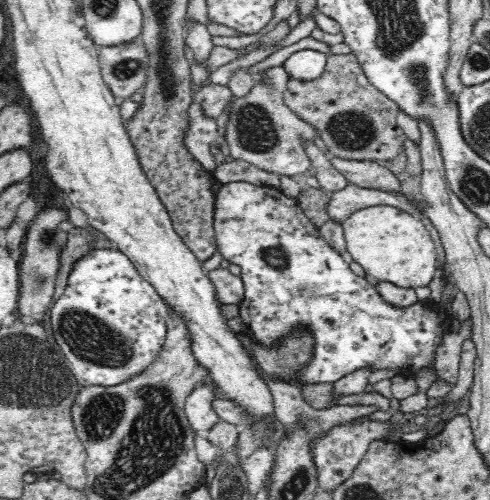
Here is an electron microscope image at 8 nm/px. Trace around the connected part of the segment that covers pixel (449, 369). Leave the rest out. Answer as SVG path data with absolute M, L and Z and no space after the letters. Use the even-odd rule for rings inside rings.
M468 323L462 324L459 332L455 334L445 333L436 350L436 369L438 369L438 377L448 381L448 383L456 383L459 373L459 363L462 351L462 341L470 337L470 325Z

